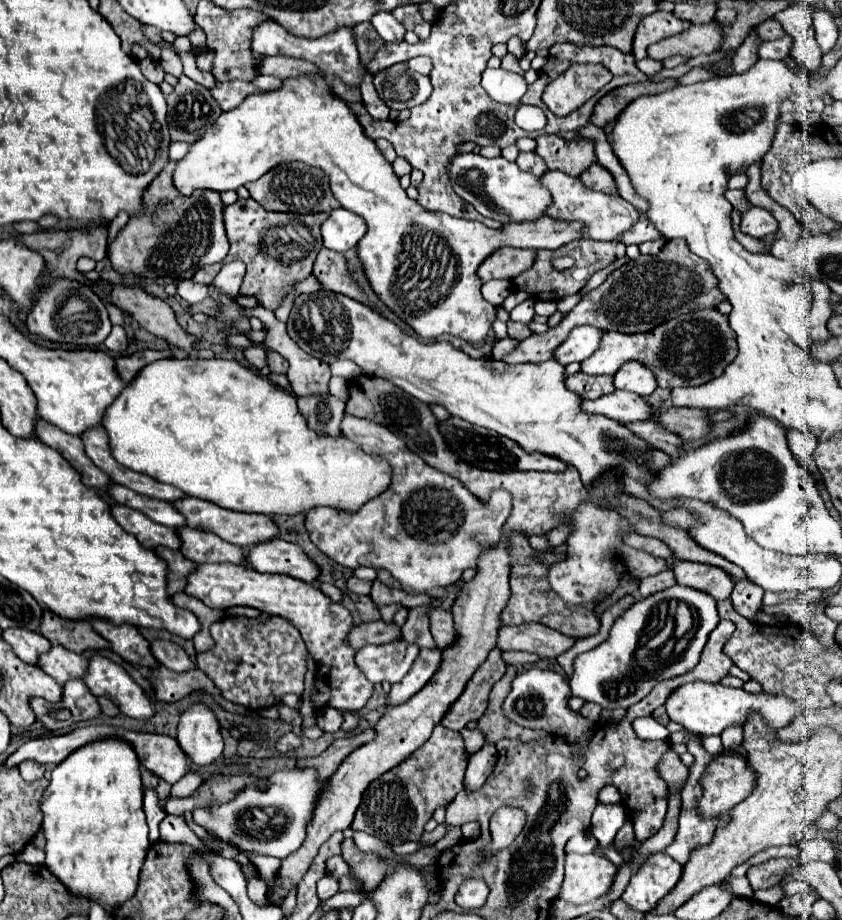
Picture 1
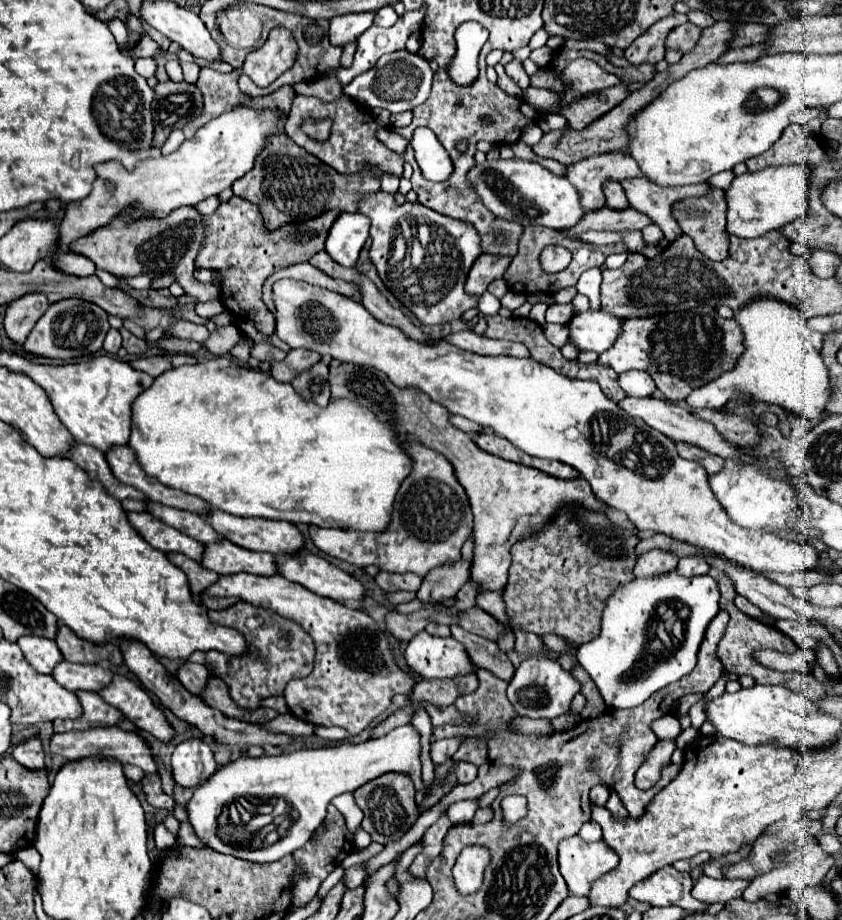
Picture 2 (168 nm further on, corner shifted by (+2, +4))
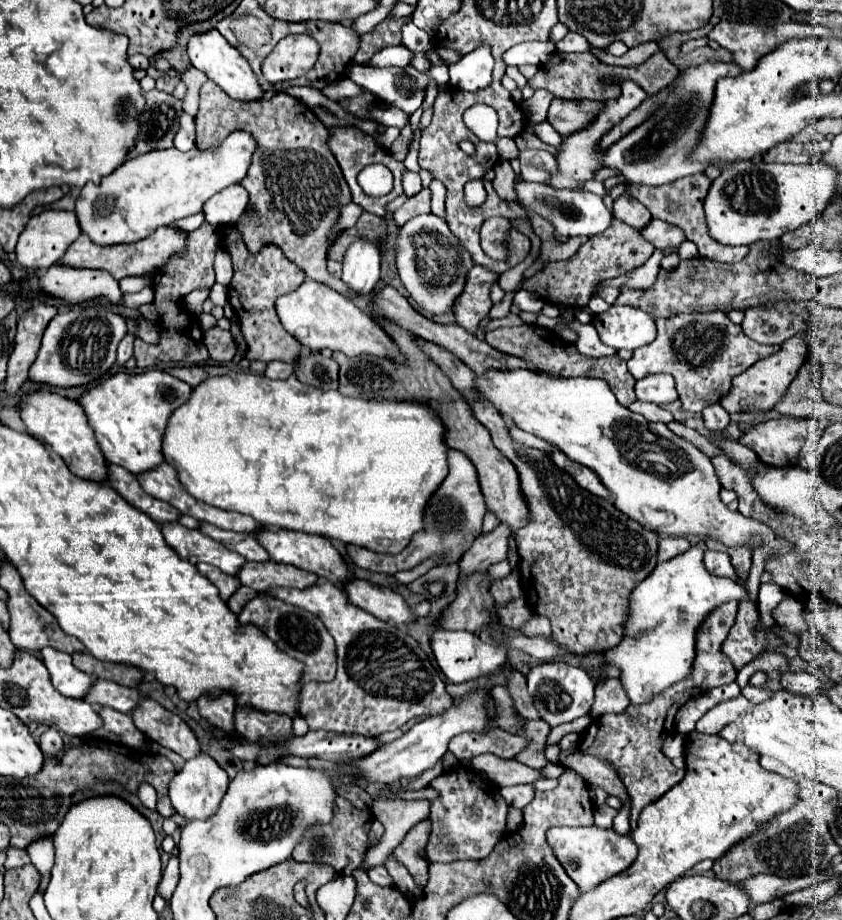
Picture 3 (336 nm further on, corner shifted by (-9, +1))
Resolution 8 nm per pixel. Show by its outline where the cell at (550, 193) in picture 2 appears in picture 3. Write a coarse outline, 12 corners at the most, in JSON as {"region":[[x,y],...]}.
{"region":[[515,183],[519,203],[565,237],[593,237],[613,221],[589,191]]}

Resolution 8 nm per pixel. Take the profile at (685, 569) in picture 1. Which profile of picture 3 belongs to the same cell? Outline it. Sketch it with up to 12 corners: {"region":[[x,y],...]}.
{"region":[[707,549],[703,563],[711,575],[737,581],[729,555]]}

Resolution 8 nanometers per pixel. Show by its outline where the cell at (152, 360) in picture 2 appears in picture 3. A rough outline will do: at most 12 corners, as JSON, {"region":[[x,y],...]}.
{"region":[[201,365],[167,369],[173,377],[197,387],[209,377]]}

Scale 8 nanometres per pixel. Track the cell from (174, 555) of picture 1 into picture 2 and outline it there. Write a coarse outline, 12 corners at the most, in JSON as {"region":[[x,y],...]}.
{"region":[[168,552],[172,564],[184,570],[192,594],[200,594],[218,578],[200,562],[180,552]]}

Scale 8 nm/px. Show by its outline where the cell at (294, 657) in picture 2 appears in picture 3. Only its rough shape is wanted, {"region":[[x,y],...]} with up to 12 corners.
{"region":[[271,595],[239,613],[305,663],[303,683],[331,681],[337,653],[313,613]]}

